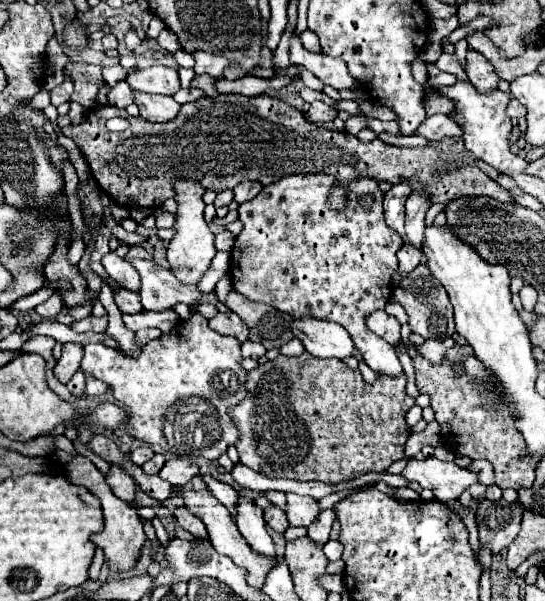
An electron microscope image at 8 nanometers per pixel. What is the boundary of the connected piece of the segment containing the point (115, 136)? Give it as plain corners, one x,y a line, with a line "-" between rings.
219,94
217,98
203,98
197,102
183,104
179,114
165,124
153,124
149,120
143,120
141,116
137,116
137,118
129,116
131,126
125,132
109,132
107,130
105,122
113,116
125,118
125,110
119,110
115,106
103,106
103,108
97,106
89,112
87,120
83,120
81,124
65,126
61,132
65,136
69,136
79,146
79,150
83,152
83,156
91,168
91,176
97,180
101,190
115,204
121,204
127,208
161,208
167,198
175,196
173,182
179,178
197,180
207,190
223,192
223,190
235,188
237,184
241,184
245,180
255,180
255,182
261,182
263,186
267,186
267,184
281,180
283,176
307,174
307,172
327,172
327,174
339,176
339,186
331,194
331,206
333,208
345,208
347,206
347,198
345,198
347,184
351,180
357,180
363,176
375,178
379,182
387,180
393,184
399,184
399,182
409,180
409,178
425,180
427,182
425,188
427,188
427,192
431,192
431,200
441,202
441,204
447,204
451,200
465,198
465,196
489,196
489,198
495,198
499,202
513,202
511,194
505,188
501,188
495,180
491,180
485,172
481,172
475,166
465,166
459,170
451,170
445,176
435,176
435,170
443,162
443,156
437,150
433,150
431,146
401,148
401,146
385,144
379,138
369,142
369,144
363,144
361,140
357,140
357,136
353,136
349,132
327,130
327,128
319,128
319,126
307,122
305,116
297,108
289,106
287,102
283,102
279,98
271,98
271,96
247,98
247,96
239,96
239,94

